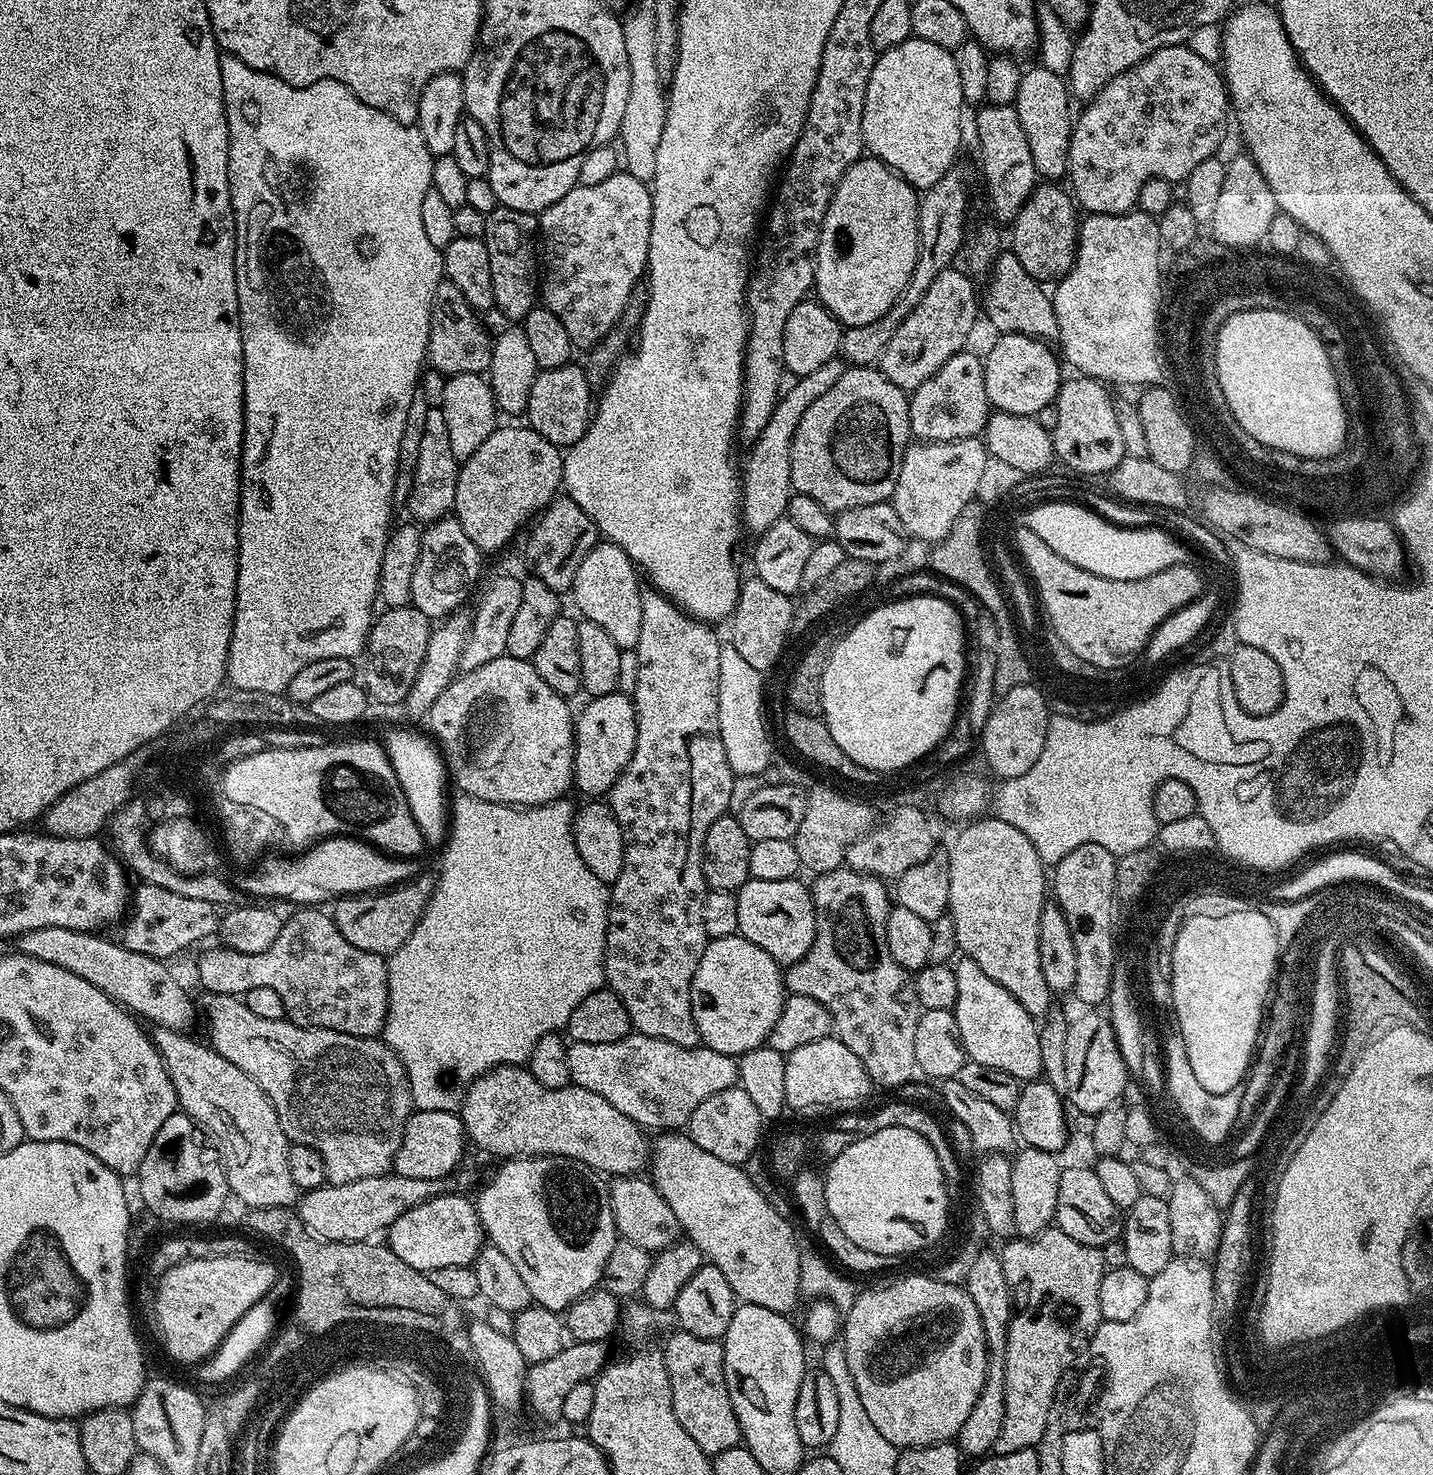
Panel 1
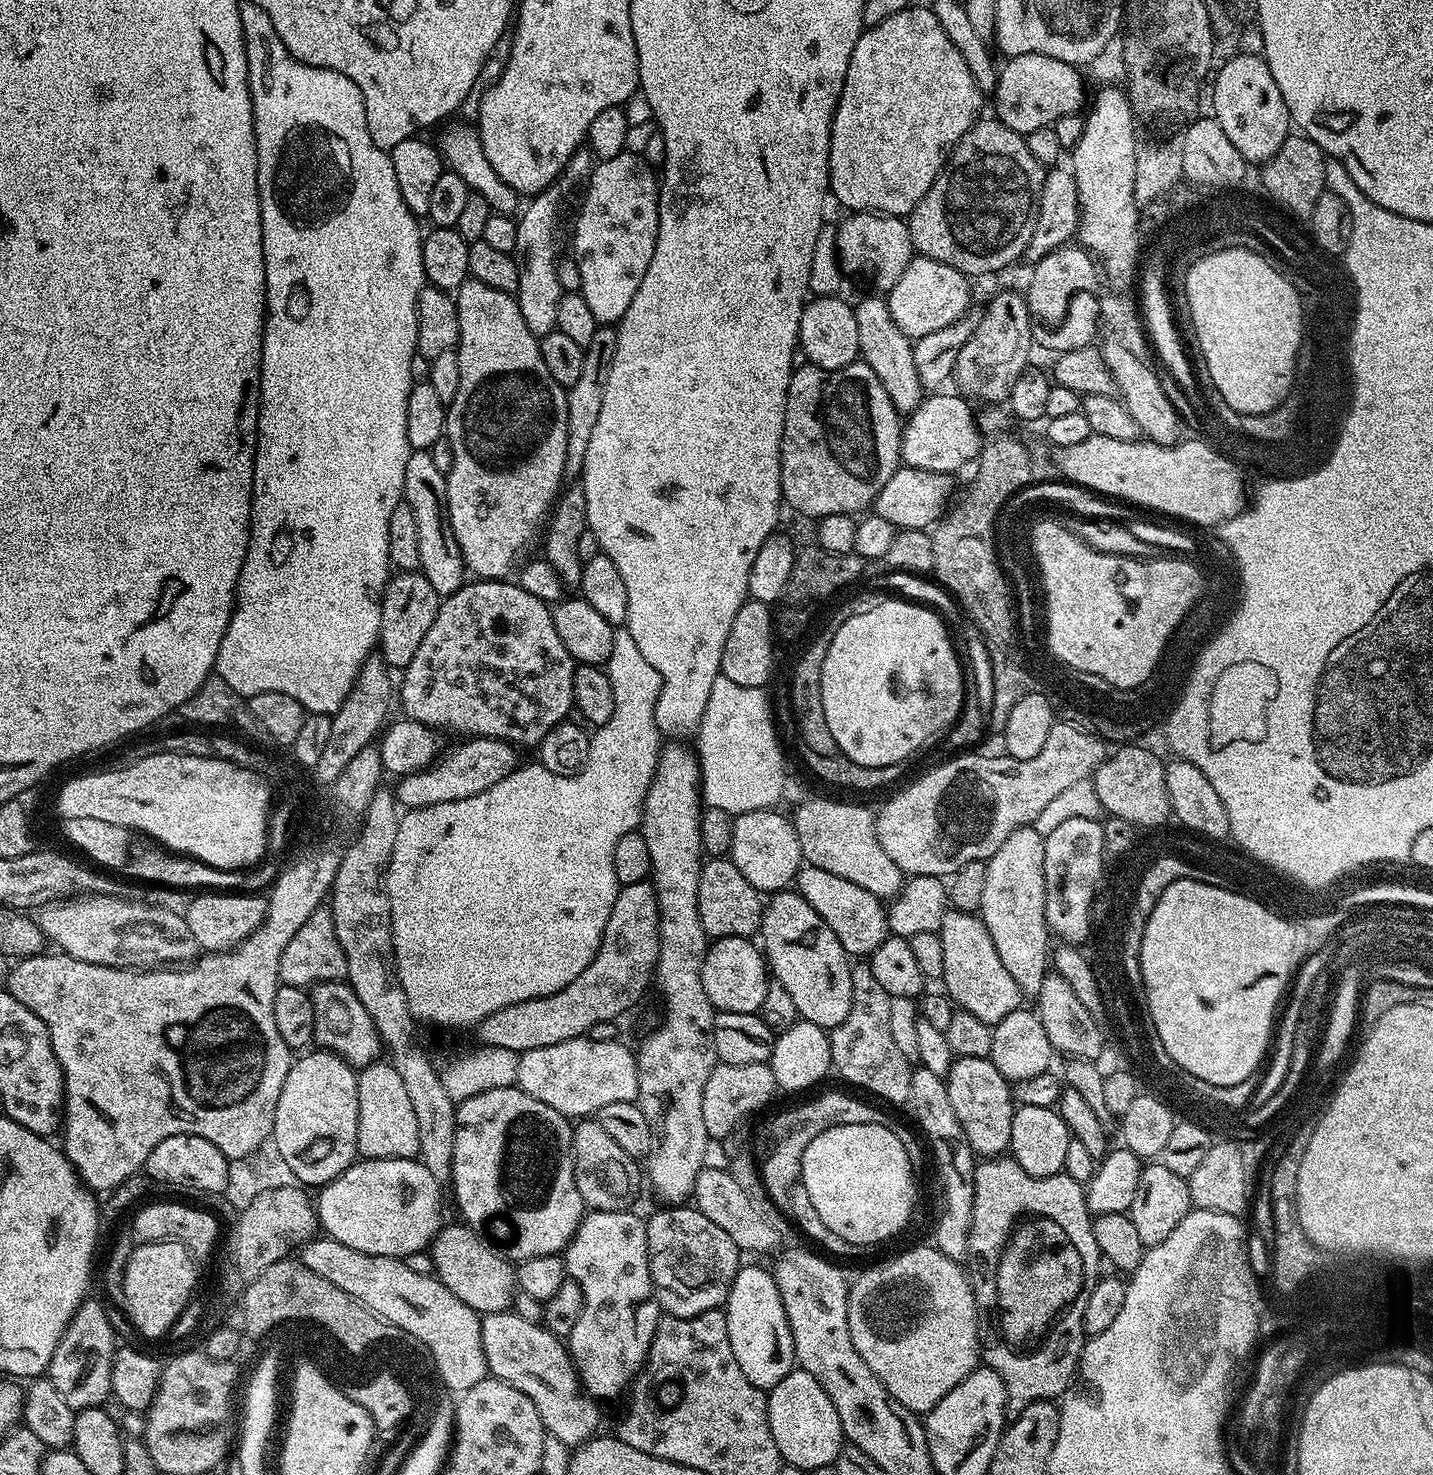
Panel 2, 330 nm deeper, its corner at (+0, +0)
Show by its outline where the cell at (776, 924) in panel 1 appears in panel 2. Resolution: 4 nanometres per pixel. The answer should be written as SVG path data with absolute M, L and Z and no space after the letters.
M781 890L765 903L758 940L762 945L771 979L777 984L786 986L786 994L790 994L794 1006L798 1006L800 1019L814 1022L825 1030L838 1027L846 1018L846 1014L850 1014L854 964L848 951L842 946L842 942L834 938L834 930L830 930L830 926L826 926L826 922L818 918L818 910L814 910L814 906L810 906L810 902L806 902L806 898L802 898L799 892Z

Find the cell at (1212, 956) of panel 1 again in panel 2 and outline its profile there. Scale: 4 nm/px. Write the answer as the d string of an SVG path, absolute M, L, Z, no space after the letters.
M1179 880L1166 886L1166 890L1162 890L1154 910L1148 916L1142 934L1140 952L1141 981L1145 988L1149 1014L1153 1019L1154 1028L1158 1030L1158 1037L1162 1040L1162 1051L1170 1054L1170 1058L1174 1058L1178 1067L1186 1070L1188 1075L1194 1075L1202 1083L1225 1088L1226 1086L1238 1086L1238 1082L1256 1076L1258 1072L1256 1067L1259 1066L1260 1059L1265 1059L1270 1048L1270 1041L1274 1036L1274 1021L1277 1019L1278 1009L1281 1007L1282 1001L1289 991L1290 981L1295 977L1298 965L1301 963L1300 947L1302 947L1302 941L1300 933L1297 931L1297 925L1291 919L1285 919L1267 904L1252 899L1250 896L1220 889L1218 884L1207 884L1197 880Z

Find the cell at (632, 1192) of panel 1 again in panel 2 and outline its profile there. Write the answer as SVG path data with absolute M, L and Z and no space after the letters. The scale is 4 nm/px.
M584 1118L572 1130L572 1161L578 1194L582 1194L585 1209L593 1212L623 1212L633 1207L642 1184L641 1165L610 1134L606 1134L599 1119Z

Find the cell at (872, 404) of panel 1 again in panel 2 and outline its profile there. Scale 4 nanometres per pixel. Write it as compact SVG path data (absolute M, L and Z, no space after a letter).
M863 362L823 372L810 363L797 367L790 378L786 418L780 447L780 494L785 505L804 516L846 514L856 516L875 505L886 482L901 467L900 434L902 416L890 402L878 374Z

